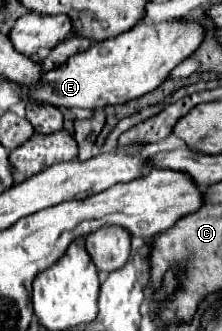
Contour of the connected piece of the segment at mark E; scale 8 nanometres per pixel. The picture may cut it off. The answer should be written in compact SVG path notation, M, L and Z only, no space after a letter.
M167 20L159 24L137 24L131 30L97 42L89 50L71 56L57 70L41 74L37 86L27 86L29 100L39 106L55 108L89 108L99 110L105 106L125 104L155 90L169 72L189 58L203 40L203 28L195 22Z

